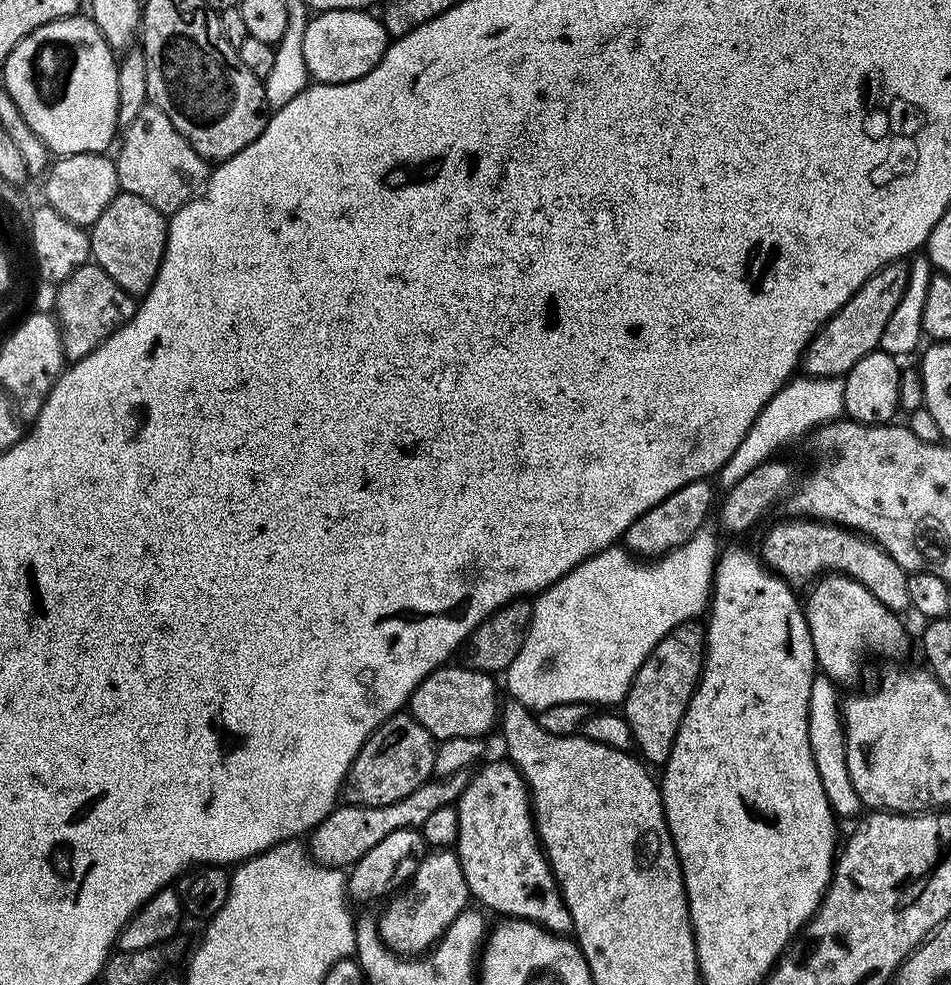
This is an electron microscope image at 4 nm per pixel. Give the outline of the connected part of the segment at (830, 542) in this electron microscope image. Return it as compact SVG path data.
M787 518L776 524L764 536L762 559L781 580L793 586L811 585L825 574L849 576L862 582L878 602L897 614L907 613L910 608L908 593L909 573L905 572L885 548L868 539L867 536L838 524L830 524L811 518Z

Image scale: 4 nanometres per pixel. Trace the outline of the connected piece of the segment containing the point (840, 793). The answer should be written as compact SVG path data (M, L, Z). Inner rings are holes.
M818 674L812 679L808 703L808 733L810 734L810 750L814 754L814 766L818 766L818 778L822 778L826 798L837 817L844 818L861 810L862 803L855 792L854 784L850 780L850 771L847 769L842 700L836 697L836 692L838 692L837 685L833 684L827 676Z

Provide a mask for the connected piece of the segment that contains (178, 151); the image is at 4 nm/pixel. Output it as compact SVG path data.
M155 106L144 107L134 118L134 122L123 129L114 159L120 191L144 198L165 214L176 212L193 199L203 189L210 175L209 161L203 160L194 151L190 142L186 142L186 138L178 134L174 122L170 122L170 118L166 118L166 114L162 114L162 110Z

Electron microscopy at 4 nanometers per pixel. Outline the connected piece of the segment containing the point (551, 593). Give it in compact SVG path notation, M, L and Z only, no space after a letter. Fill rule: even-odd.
M701 530L673 552L645 562L623 546L603 548L531 601L532 617L522 650L506 673L508 696L522 707L539 710L562 702L589 706L616 706L628 696L630 686L646 658L670 630L703 617L710 604L716 574L716 540Z

